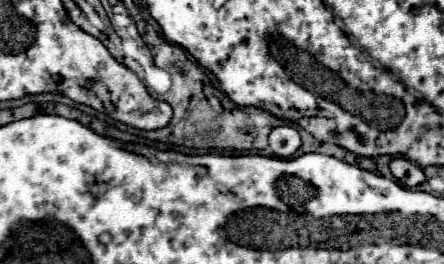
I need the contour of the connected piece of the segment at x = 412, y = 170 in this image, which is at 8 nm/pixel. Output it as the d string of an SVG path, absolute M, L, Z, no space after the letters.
M402 157L394 159L394 161L390 163L390 169L392 169L394 177L396 177L400 183L404 183L406 187L416 187L416 185L422 185L422 183L426 181L424 171L422 171L416 163L412 163L412 161L408 161L408 159L402 159Z

